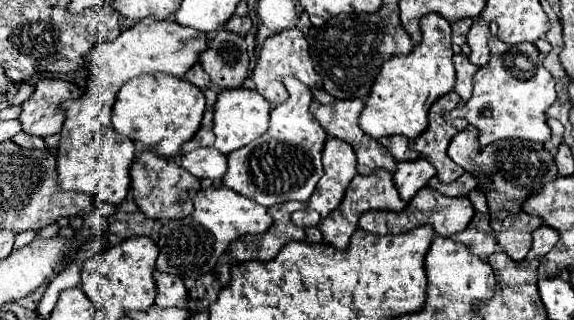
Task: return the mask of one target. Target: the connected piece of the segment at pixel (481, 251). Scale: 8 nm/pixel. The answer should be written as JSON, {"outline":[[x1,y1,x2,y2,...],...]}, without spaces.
{"outline":[[472,190,468,194,476,214,472,218,472,222,468,224,468,228,464,232,458,232,454,236,450,236,454,242,462,242,470,248,472,254,480,256,480,258,488,258,490,254,494,254,498,250,498,242,494,238,494,230,490,226,490,214,488,214,488,206,486,206,486,196,482,194,482,190]]}

